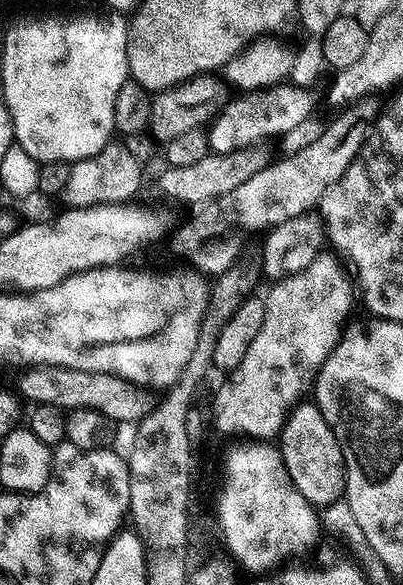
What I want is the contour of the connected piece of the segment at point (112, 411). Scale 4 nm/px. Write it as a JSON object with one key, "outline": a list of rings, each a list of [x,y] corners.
{"outline":[[[40,366],[25,370],[19,377],[16,386],[28,402],[49,402],[50,405],[58,405],[63,411],[70,408],[98,409],[112,416],[113,420],[125,419],[130,425],[137,425],[151,412],[156,412],[169,397],[167,390],[140,386],[124,378],[100,372],[46,369]]]}

